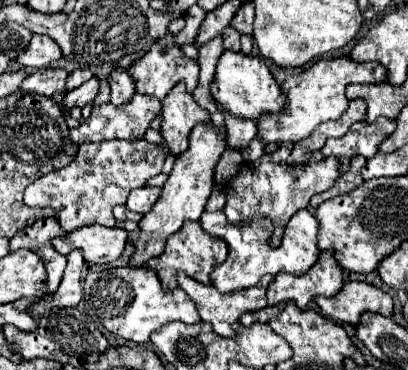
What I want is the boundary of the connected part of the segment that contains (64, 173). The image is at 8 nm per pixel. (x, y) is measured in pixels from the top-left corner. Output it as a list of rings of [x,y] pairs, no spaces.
[[[112,140],[82,144],[72,164],[54,170],[30,184],[24,192],[24,202],[32,208],[48,206],[56,210],[58,222],[66,232],[88,224],[114,226],[116,220],[112,208],[116,204],[126,204],[126,196],[132,188],[144,186],[148,178],[158,174],[158,164],[162,164],[162,156],[164,152],[156,144],[150,144],[146,140]]]

